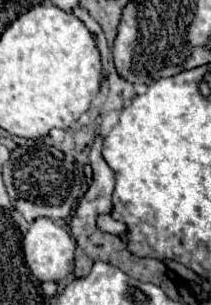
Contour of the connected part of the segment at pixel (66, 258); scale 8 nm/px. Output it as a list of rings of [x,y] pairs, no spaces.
[[[37,218],[23,238],[23,254],[37,280],[61,280],[73,272],[75,240],[67,228],[49,218]]]

